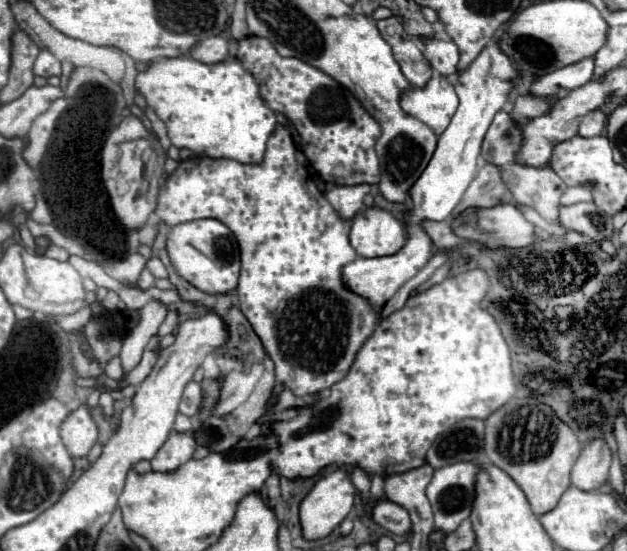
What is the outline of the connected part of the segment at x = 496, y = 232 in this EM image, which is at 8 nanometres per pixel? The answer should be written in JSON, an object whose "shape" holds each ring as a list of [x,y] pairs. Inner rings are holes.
{"shape":[[[499,204],[493,208],[469,208],[461,216],[451,220],[451,228],[457,236],[485,244],[489,248],[497,246],[529,246],[535,240],[533,224],[529,224],[515,204]]]}

